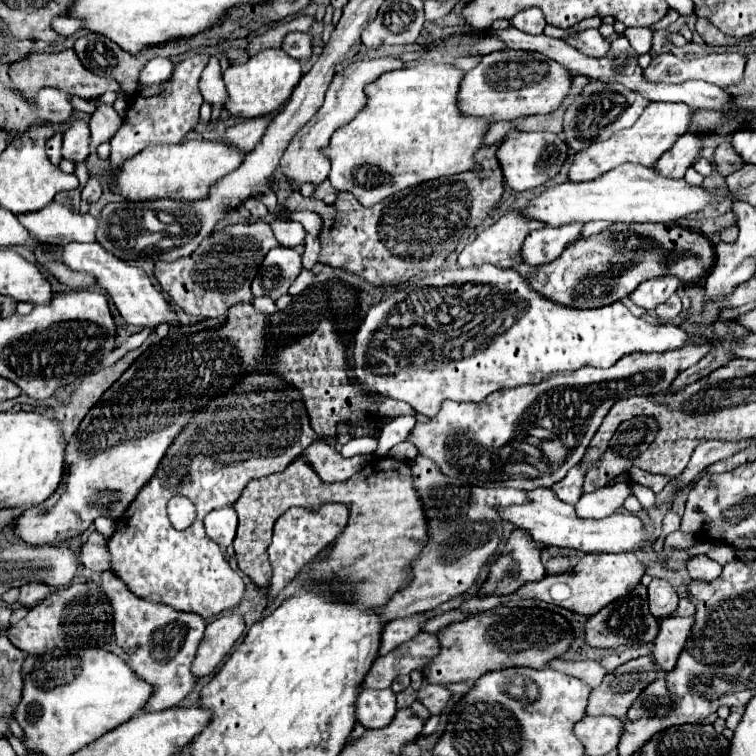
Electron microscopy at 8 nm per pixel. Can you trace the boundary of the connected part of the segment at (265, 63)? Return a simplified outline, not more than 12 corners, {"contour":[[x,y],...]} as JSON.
{"contour":[[262,50],[228,66],[226,110],[258,118],[286,104],[298,60]]}

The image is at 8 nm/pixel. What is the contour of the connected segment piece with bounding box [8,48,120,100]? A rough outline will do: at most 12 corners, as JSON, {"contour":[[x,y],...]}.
{"contour":[[72,48],[10,64],[12,88],[46,86],[82,100],[120,88],[86,70]]}

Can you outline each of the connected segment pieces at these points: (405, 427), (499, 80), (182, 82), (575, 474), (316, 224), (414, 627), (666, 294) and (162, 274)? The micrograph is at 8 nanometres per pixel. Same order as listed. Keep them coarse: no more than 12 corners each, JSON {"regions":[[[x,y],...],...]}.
{"regions":[[[398,416],[384,424],[376,458],[404,442],[414,428],[414,416]],[[526,50],[482,56],[462,114],[494,124],[548,114],[570,90],[558,62]],[[206,54],[168,82],[134,92],[110,140],[118,174],[150,144],[178,144],[198,124]],[[574,466],[552,486],[558,500],[576,504],[582,496],[584,472]],[[315,212],[288,213],[308,234],[319,236],[323,220]],[[424,614],[388,622],[378,654],[388,654],[420,632]],[[660,276],[642,282],[630,300],[654,310],[680,286],[674,276]],[[264,234],[206,238],[156,262],[162,290],[190,316],[252,302],[250,284],[278,246]]]}

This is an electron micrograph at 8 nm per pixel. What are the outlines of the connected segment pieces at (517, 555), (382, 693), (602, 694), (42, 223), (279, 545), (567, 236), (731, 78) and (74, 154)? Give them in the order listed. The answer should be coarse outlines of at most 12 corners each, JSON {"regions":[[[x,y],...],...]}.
{"regions":[[[514,530],[478,596],[504,596],[546,570],[534,540]],[[362,690],[356,720],[384,728],[396,714],[396,694]],[[650,656],[618,666],[590,692],[586,714],[620,720],[660,674]],[[52,202],[16,218],[52,246],[94,242],[98,222]],[[342,504],[290,508],[268,548],[274,600],[348,522]],[[582,224],[530,232],[522,262],[540,266],[556,260],[580,236]],[[710,54],[680,60],[652,58],[650,82],[706,80],[730,86],[742,80],[742,54]],[[74,122],[64,132],[62,156],[84,162],[90,154],[86,122]]]}

